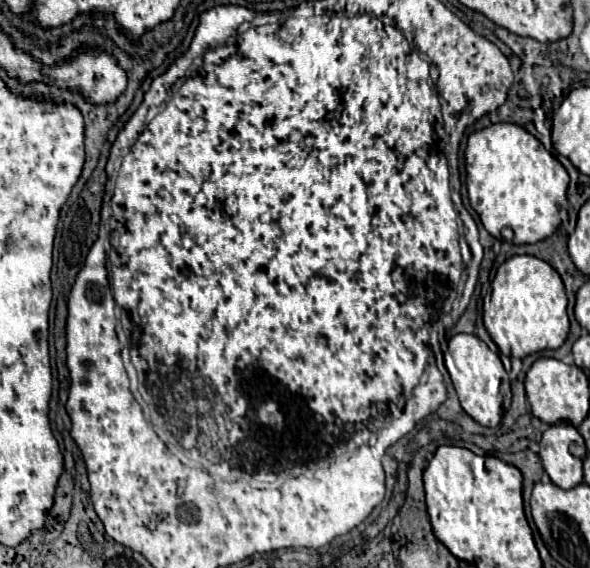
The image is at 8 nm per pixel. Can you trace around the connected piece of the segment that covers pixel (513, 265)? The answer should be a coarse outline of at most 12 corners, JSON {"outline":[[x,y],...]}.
{"outline":[[511,256],[483,298],[499,352],[525,358],[569,334],[559,274]]}

